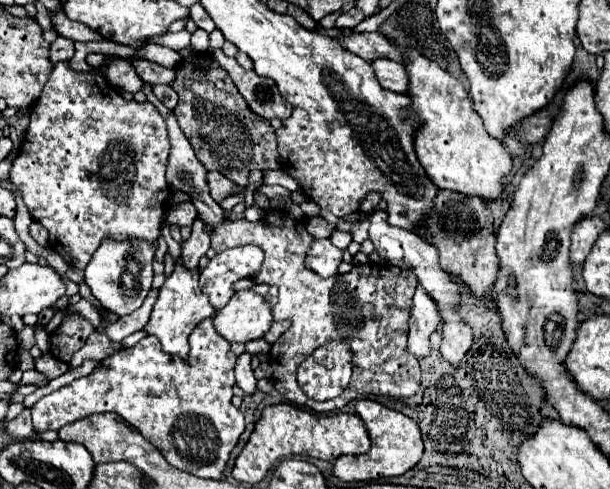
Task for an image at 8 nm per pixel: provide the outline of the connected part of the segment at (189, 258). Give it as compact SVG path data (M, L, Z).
M196 219L192 225L192 235L182 243L182 261L188 269L198 267L198 259L210 249L210 231L206 231L206 221Z

